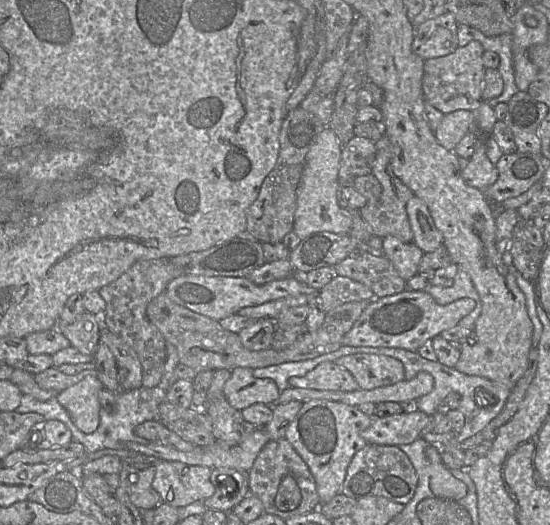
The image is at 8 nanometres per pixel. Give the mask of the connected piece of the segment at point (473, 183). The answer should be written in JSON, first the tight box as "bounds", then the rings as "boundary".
{"bounds":[462,146,498,192],"boundary":[[[477,146],[473,155],[468,159],[466,167],[462,168],[463,180],[471,187],[484,192],[498,178],[496,166],[486,154],[486,146]]]}

